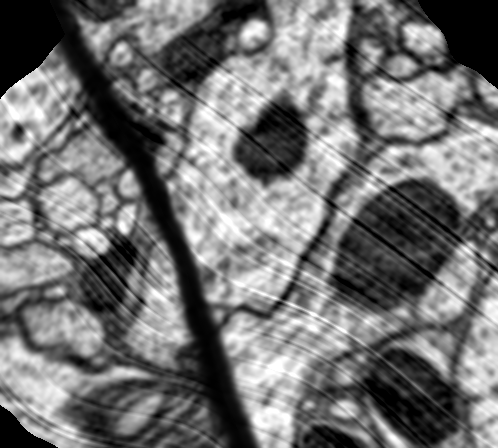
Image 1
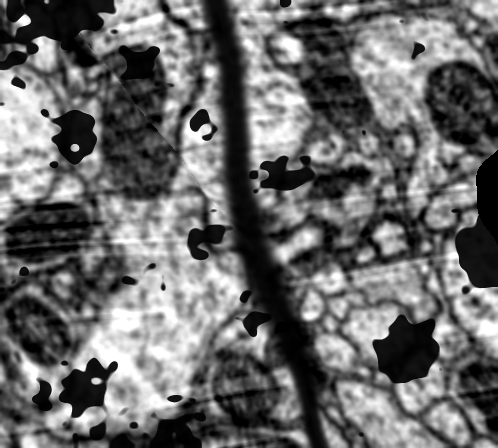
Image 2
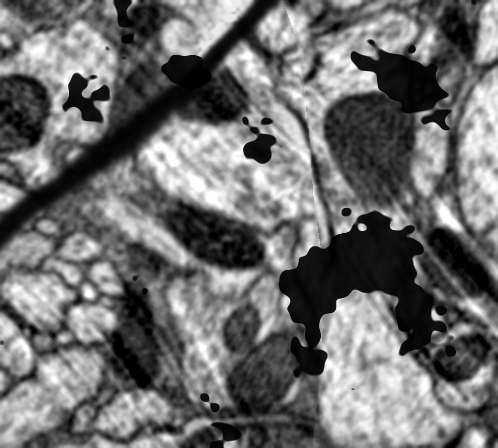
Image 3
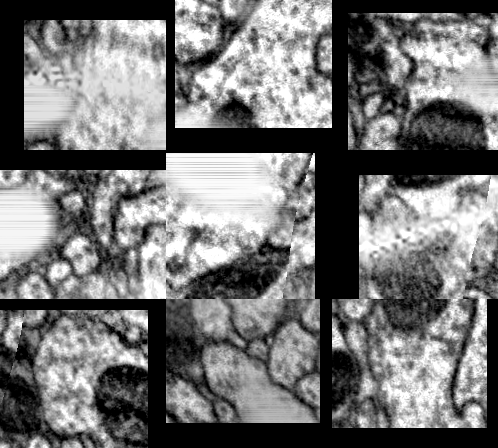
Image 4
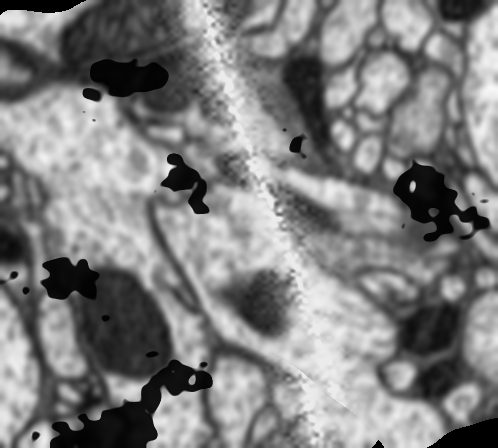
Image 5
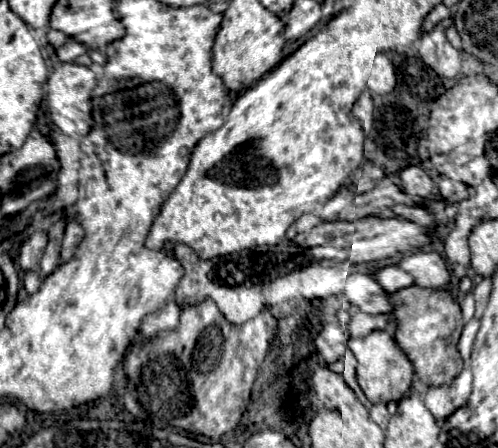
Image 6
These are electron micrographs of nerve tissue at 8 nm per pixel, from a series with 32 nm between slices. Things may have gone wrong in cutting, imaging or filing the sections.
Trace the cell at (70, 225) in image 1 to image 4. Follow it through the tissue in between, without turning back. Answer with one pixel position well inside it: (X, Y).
(258, 301)

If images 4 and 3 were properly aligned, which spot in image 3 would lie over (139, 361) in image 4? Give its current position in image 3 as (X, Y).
(2, 69)

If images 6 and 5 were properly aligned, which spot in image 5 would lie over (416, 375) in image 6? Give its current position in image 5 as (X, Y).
(412, 74)

